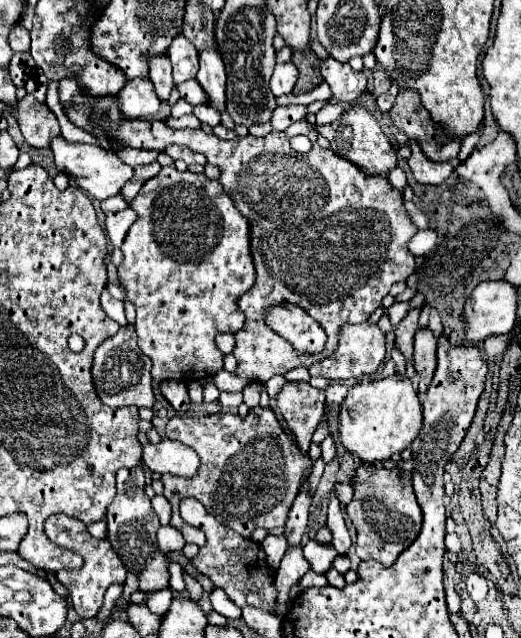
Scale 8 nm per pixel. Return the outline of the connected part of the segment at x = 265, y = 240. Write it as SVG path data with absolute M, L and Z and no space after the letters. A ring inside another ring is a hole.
M133 119L123 121L119 125L103 123L111 137L119 137L119 141L137 147L137 149L157 149L163 151L169 145L181 145L191 151L199 151L207 157L207 163L219 165L221 169L221 185L225 193L233 199L235 207L251 221L251 253L257 269L255 285L239 299L239 309L245 313L245 325L235 333L235 351L233 355L239 361L237 373L239 377L257 377L261 381L271 379L273 375L285 375L293 367L309 367L313 363L331 357L339 345L341 327L347 323L363 323L369 315L381 307L381 299L389 293L391 285L397 281L405 281L415 269L415 259L407 247L409 239L417 233L413 219L409 217L403 195L389 183L385 175L367 175L355 163L335 155L331 149L323 149L317 145L317 131L305 119L293 123L285 131L271 131L265 137L253 137L251 133L245 137L235 137L231 141L223 141L215 135L207 135L201 129L171 129L163 121L147 121ZM293 135L307 135L313 141L313 149L307 155L299 155L289 147L289 139ZM293 301L303 305L315 321L319 321L327 333L327 347L317 355L295 353L283 337L267 329L263 323L263 309L275 303Z

